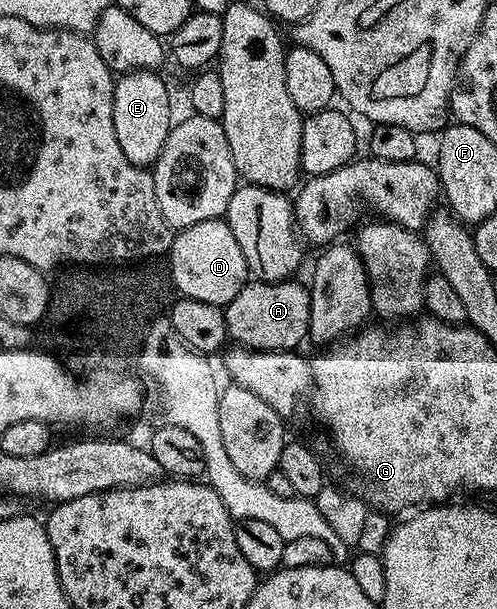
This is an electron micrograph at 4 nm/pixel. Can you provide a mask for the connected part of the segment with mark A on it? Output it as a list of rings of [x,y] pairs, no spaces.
[[[249,281],[224,308],[224,320],[229,336],[237,344],[253,351],[292,351],[303,339],[309,338],[310,301],[309,288],[297,281],[266,283]]]

